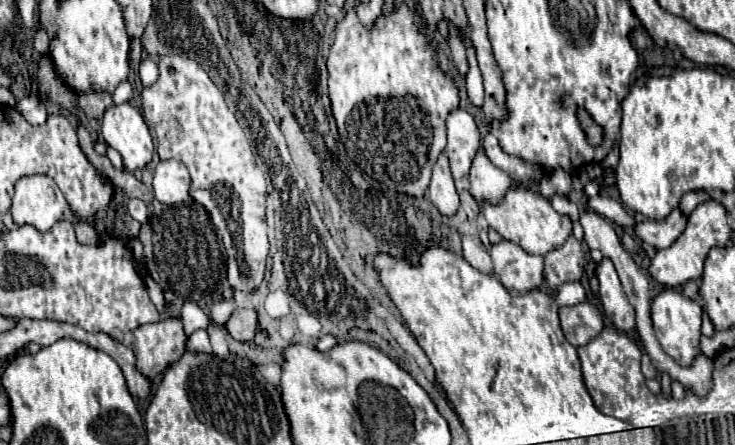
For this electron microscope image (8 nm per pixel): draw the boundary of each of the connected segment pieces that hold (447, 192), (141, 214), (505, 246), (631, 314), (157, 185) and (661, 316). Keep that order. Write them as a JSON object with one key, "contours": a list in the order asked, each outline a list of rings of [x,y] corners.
{"contours":[[[[442,153],[432,169],[432,181],[428,187],[428,197],[432,205],[442,215],[454,215],[458,209],[458,191],[454,187],[454,179],[448,165],[448,155]]],[[[130,199],[128,201],[128,213],[138,221],[138,223],[146,223],[146,205],[140,199]]],[[[500,241],[498,245],[492,245],[490,253],[494,263],[494,275],[502,281],[506,289],[526,293],[542,285],[542,255],[530,255],[512,241]]],[[[604,259],[596,267],[596,275],[600,281],[600,299],[602,299],[606,317],[614,323],[616,329],[626,333],[632,331],[636,327],[636,311],[626,299],[626,293],[622,291],[622,283],[610,259]]],[[[160,161],[154,169],[152,193],[160,203],[174,205],[182,203],[188,197],[190,175],[180,161]]],[[[666,289],[652,301],[652,323],[656,339],[660,341],[666,355],[670,355],[678,365],[690,367],[700,355],[700,325],[702,325],[702,307],[682,295],[680,291]]]]}

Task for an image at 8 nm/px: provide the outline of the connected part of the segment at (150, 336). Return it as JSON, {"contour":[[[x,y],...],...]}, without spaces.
{"contour":[[[164,319],[134,331],[136,367],[150,381],[156,381],[172,363],[176,363],[184,349],[186,339],[180,319]]]}

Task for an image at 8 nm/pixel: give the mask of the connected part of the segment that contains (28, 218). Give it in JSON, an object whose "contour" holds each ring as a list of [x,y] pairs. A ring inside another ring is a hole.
{"contour":[[[30,175],[18,179],[10,211],[16,225],[28,223],[44,233],[62,219],[66,205],[54,179],[48,175]]]}

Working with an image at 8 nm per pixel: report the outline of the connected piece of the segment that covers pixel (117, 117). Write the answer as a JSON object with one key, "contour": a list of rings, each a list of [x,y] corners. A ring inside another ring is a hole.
{"contour":[[[130,103],[112,105],[100,119],[104,141],[122,155],[126,171],[142,169],[154,155],[154,143],[140,111]]]}

